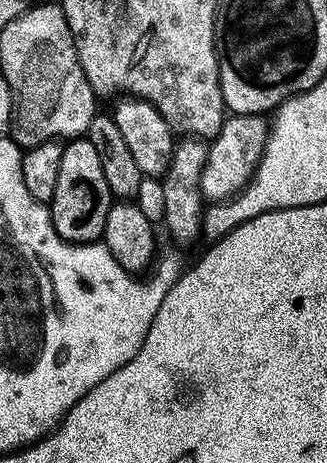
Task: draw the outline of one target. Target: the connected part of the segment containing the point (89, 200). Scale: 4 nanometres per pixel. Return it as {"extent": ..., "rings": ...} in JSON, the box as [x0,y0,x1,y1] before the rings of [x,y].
{"extent":[48,138,114,244],"rings":[[[73,138],[64,145],[54,199],[48,202],[51,221],[59,237],[72,244],[93,244],[103,238],[106,215],[114,198],[102,172],[95,148],[86,138]]]}

